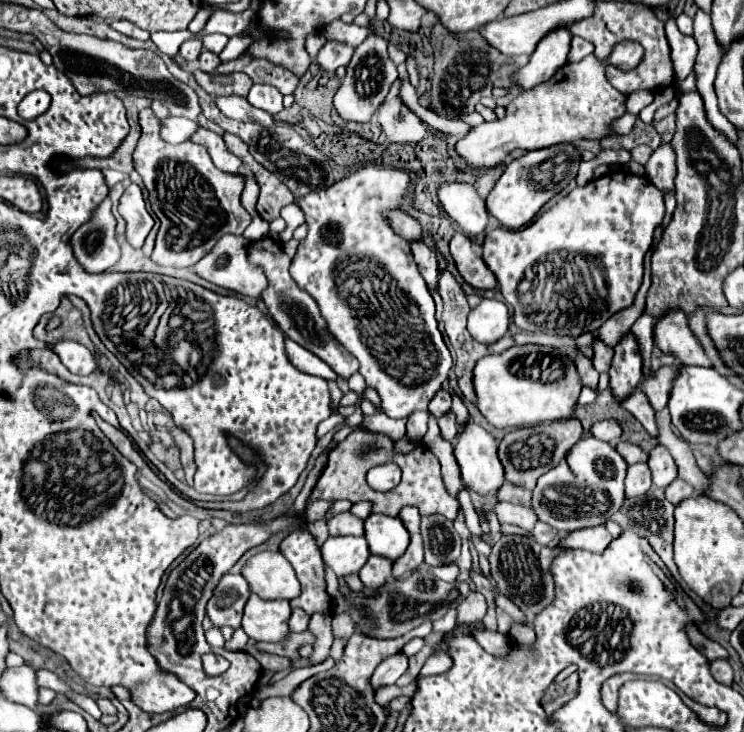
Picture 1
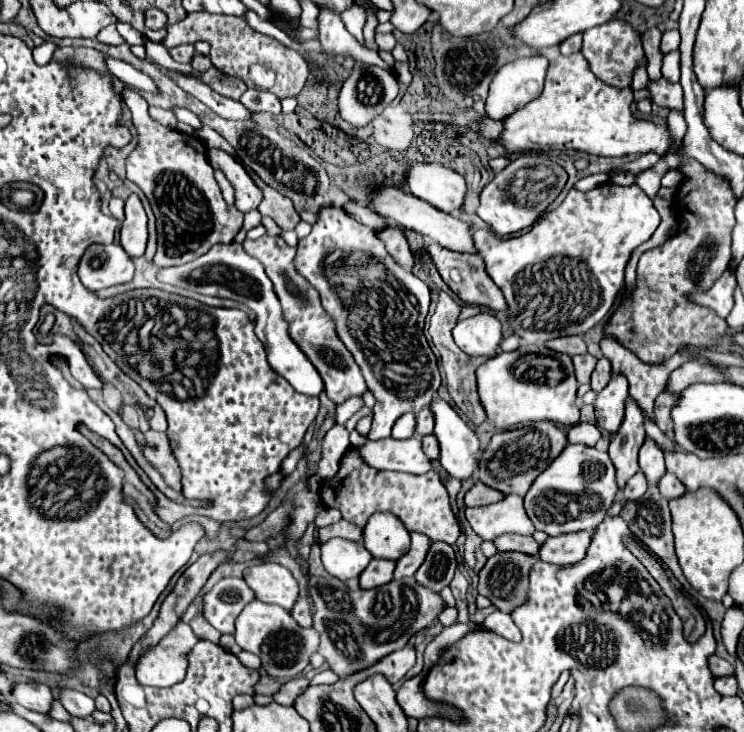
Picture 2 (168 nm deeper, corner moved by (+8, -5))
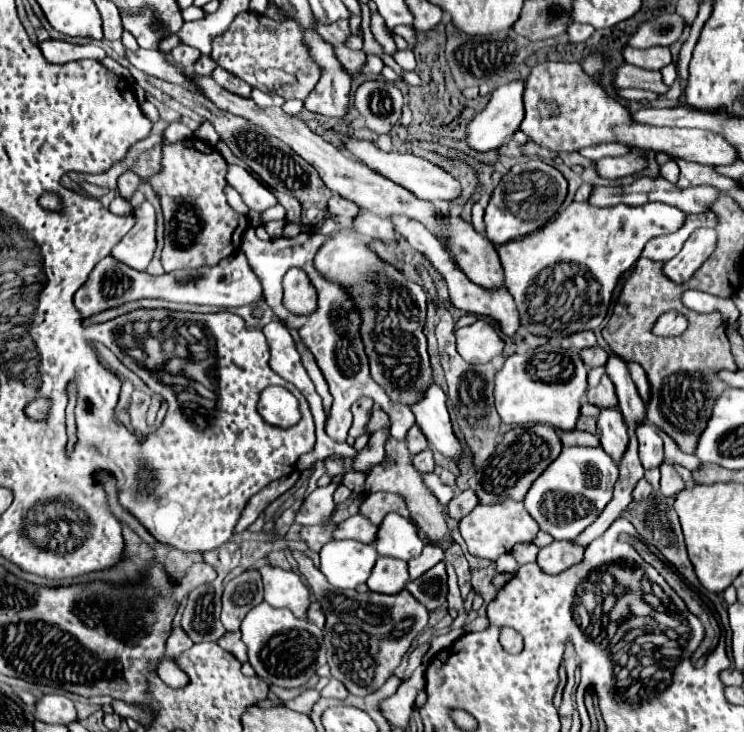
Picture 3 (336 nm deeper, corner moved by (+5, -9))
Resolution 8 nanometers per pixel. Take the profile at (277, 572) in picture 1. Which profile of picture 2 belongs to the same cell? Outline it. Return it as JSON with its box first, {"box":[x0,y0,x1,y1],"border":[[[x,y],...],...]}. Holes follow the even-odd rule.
{"box":[244,561,298,611],"border":[[[266,561],[246,567],[244,581],[254,589],[260,601],[280,605],[286,611],[290,611],[298,599],[298,581],[278,563]]]}

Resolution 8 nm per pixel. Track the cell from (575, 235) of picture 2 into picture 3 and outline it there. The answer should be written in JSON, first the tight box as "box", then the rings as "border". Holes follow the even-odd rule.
{"box":[497,201,685,341],"border":[[[573,201],[539,231],[499,245],[497,251],[503,265],[505,287],[517,303],[521,327],[533,335],[547,337],[549,341],[563,339],[579,331],[597,329],[607,315],[611,295],[617,287],[619,277],[637,261],[645,243],[657,235],[677,231],[683,225],[683,221],[685,213],[665,203],[645,203],[639,207],[595,207],[591,203]]]}

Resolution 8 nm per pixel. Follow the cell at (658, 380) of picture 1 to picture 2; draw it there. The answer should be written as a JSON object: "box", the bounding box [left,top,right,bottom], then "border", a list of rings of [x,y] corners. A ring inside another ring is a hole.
{"box":[666,361,728,391],"border":[[[688,361],[670,373],[666,389],[668,391],[680,391],[692,383],[726,383],[726,381],[728,379],[722,373],[722,369],[716,369],[712,365],[700,365],[696,361]]]}

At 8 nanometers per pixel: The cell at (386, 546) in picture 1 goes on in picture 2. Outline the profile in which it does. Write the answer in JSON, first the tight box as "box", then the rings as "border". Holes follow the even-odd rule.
{"box":[364,511,410,559],"border":[[[388,511],[376,513],[364,527],[364,547],[376,559],[400,559],[410,549],[410,533],[404,523]]]}

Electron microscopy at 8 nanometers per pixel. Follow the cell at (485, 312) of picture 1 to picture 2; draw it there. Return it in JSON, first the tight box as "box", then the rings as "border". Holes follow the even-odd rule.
{"box":[452,313,502,357],"border":[[[478,313],[470,319],[458,321],[452,335],[464,353],[482,357],[494,357],[502,341],[500,321],[492,313]]]}

